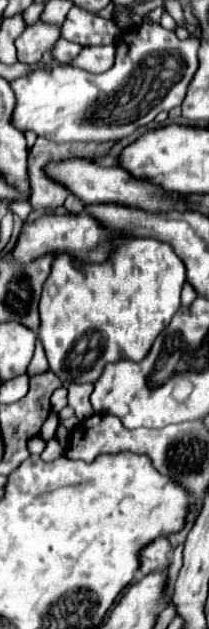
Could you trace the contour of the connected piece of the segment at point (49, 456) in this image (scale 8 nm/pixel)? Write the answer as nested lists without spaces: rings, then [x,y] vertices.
[[[53,438],[53,440],[47,442],[41,458],[43,458],[43,460],[55,460],[55,458],[59,458],[59,456],[63,456],[63,448],[61,448],[59,442]]]

